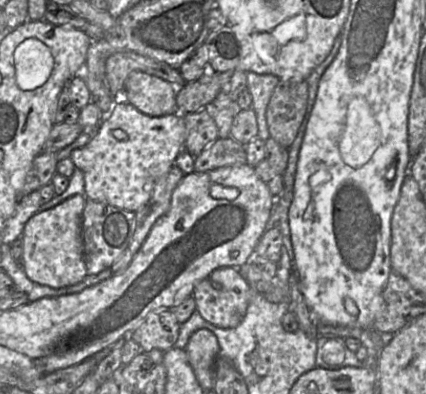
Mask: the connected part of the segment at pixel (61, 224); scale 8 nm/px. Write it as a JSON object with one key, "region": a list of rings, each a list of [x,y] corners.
{"region":[[[75,194],[55,207],[38,211],[25,224],[21,238],[21,267],[38,284],[62,288],[82,281],[87,275],[83,253],[82,215],[86,197]]]}

